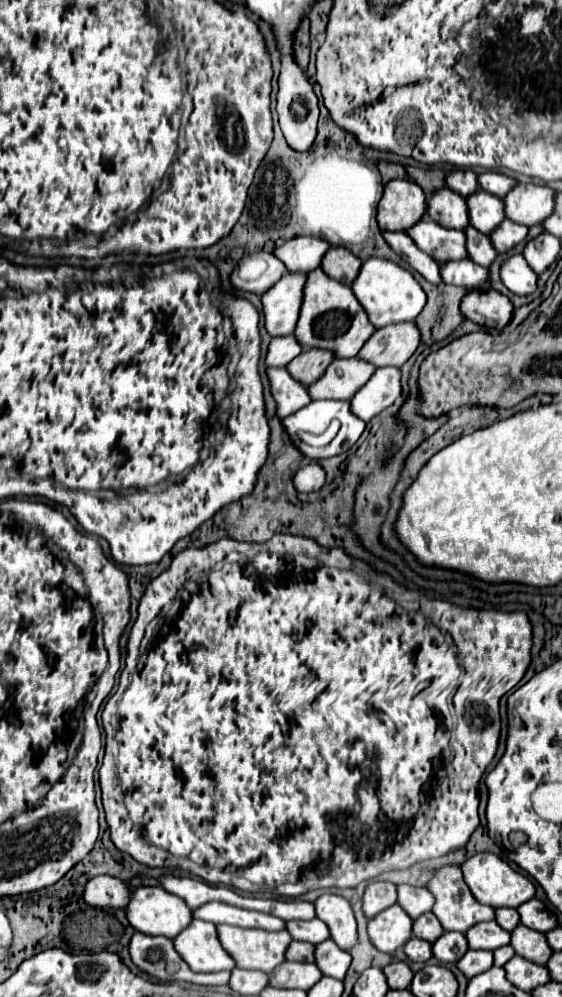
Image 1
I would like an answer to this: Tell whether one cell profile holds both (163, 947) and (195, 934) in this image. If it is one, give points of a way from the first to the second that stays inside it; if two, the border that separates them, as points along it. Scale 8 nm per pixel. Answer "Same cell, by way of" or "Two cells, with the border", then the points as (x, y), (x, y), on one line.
Two cells, with the border (174, 940), (174, 947), (180, 953), (180, 957), (195, 972), (211, 973), (225, 970), (231, 972)

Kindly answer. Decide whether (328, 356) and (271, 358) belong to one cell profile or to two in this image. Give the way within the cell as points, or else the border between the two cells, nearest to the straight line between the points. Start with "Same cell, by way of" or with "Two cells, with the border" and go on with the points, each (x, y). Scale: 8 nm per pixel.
Two cells, with the border (287, 367), (296, 357), (298, 357), (298, 355), (300, 355), (300, 353), (302, 353), (304, 349)

